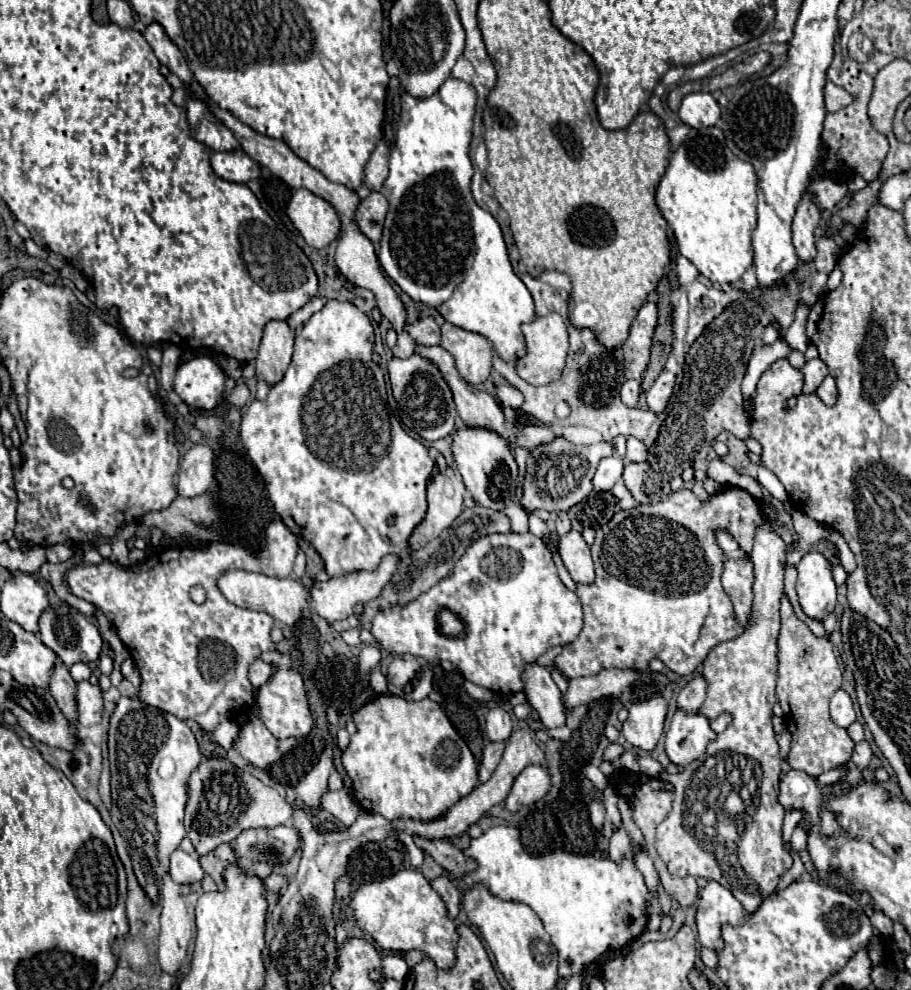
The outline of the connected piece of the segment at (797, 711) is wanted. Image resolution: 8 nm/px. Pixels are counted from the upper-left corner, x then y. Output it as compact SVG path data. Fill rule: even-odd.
M785 594L781 598L781 630L777 648L777 700L785 712L785 726L793 736L787 762L791 768L805 770L811 776L819 776L849 762L855 742L849 738L847 730L839 728L829 716L829 700L843 682L833 644L823 636L815 636L809 626L795 616L795 610Z

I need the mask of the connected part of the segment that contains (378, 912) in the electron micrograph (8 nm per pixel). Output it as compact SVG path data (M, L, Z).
M399 870L389 878L367 882L353 892L347 906L355 920L355 926L363 934L369 934L383 950L407 952L417 948L435 960L439 968L453 966L459 940L455 922L447 918L443 900L419 870Z

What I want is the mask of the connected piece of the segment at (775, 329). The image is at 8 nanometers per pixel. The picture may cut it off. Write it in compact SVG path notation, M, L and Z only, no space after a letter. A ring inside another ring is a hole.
M773 322L773 324L765 326L763 336L761 336L761 342L763 342L763 344L773 344L779 336L781 336L781 326L779 326L777 322Z

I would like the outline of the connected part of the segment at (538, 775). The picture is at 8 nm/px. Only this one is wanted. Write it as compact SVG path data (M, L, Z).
M527 766L513 782L513 788L505 800L509 812L517 812L527 804L539 802L551 788L549 774L541 766Z

